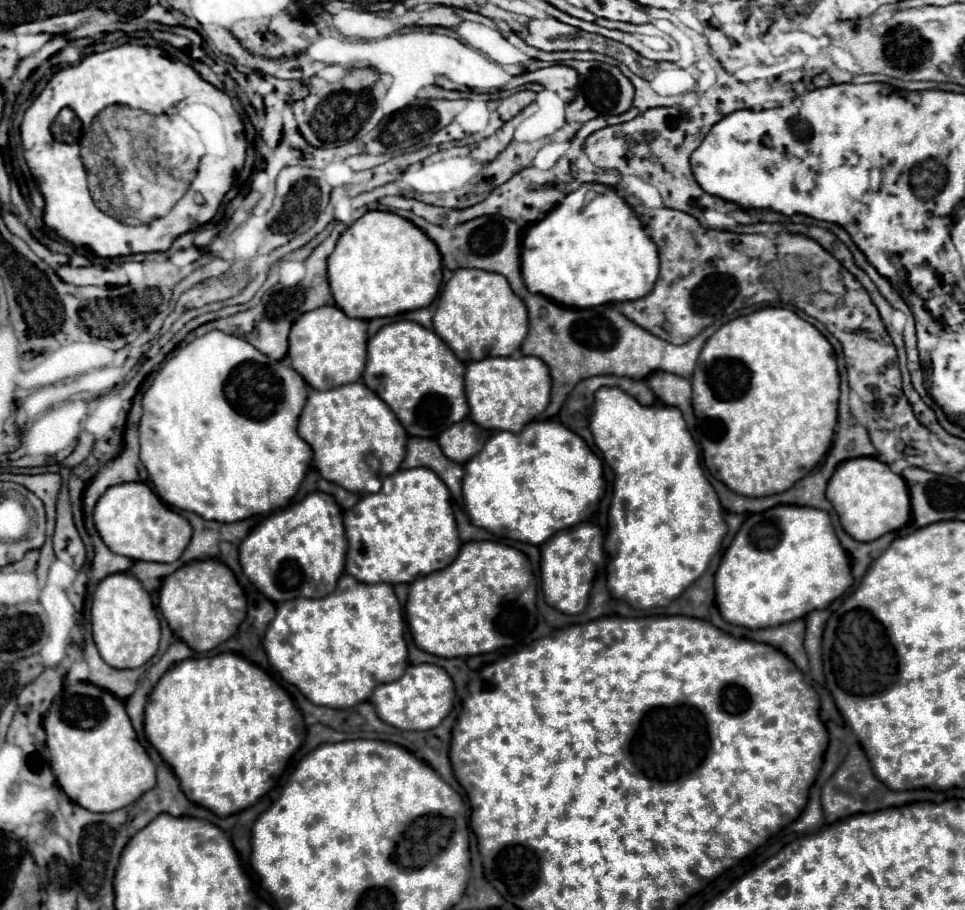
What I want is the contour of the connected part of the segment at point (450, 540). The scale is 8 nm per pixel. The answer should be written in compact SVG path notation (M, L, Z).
M411 468L411 470L399 470L387 480L383 480L383 488L375 494L363 496L353 508L349 508L343 516L345 524L345 536L347 536L347 560L345 560L345 572L357 578L363 584L399 584L399 582L413 582L417 576L431 574L439 568L445 568L453 560L461 540L457 534L457 524L453 518L453 510L449 504L449 490L439 480L435 472L429 468Z

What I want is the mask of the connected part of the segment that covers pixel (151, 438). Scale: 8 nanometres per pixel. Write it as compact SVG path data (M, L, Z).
M211 330L205 336L195 338L193 342L178 347L165 359L163 366L155 374L151 388L143 394L143 418L139 422L141 460L149 472L149 480L153 482L159 498L177 510L195 512L205 520L217 520L217 522L237 522L237 520L245 520L249 516L267 514L271 510L285 508L289 504L289 500L295 496L295 492L299 490L299 484L305 478L307 466L311 462L309 444L297 436L297 420L299 420L299 414L307 400L307 390L309 388L307 388L305 380L287 362L269 360L265 354L255 350L249 342L229 336L229 334L223 334L219 330Z

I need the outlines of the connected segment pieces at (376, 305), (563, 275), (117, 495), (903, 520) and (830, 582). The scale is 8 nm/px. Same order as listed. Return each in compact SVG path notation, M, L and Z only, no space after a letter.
M379 210L367 212L341 234L327 270L337 306L359 320L425 308L442 286L442 257L435 244L409 220Z
M581 184L575 192L567 194L543 220L529 226L523 236L521 274L525 286L533 294L541 294L557 304L569 308L595 308L609 302L639 300L647 296L659 274L657 246L647 238L643 226L631 206L605 184Z
M143 482L117 484L115 488L107 488L107 492L99 498L99 504L95 506L93 520L107 548L131 560L175 562L191 540L189 522L181 514L165 506Z
M853 458L841 462L829 480L827 500L837 510L845 532L859 542L871 542L887 532L903 528L911 516L905 480L899 474L893 474L889 466L877 458Z
M775 506L761 514L751 514L741 524L715 572L717 608L723 620L751 630L787 624L807 616L811 610L827 608L851 584L853 576L849 570L849 558L833 532L829 514L805 506Z

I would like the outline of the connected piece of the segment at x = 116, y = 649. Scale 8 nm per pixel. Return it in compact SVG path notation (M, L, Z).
M111 574L103 578L93 592L91 606L91 624L93 640L99 648L99 654L113 668L137 668L143 666L159 648L159 620L153 610L151 596L131 574Z

